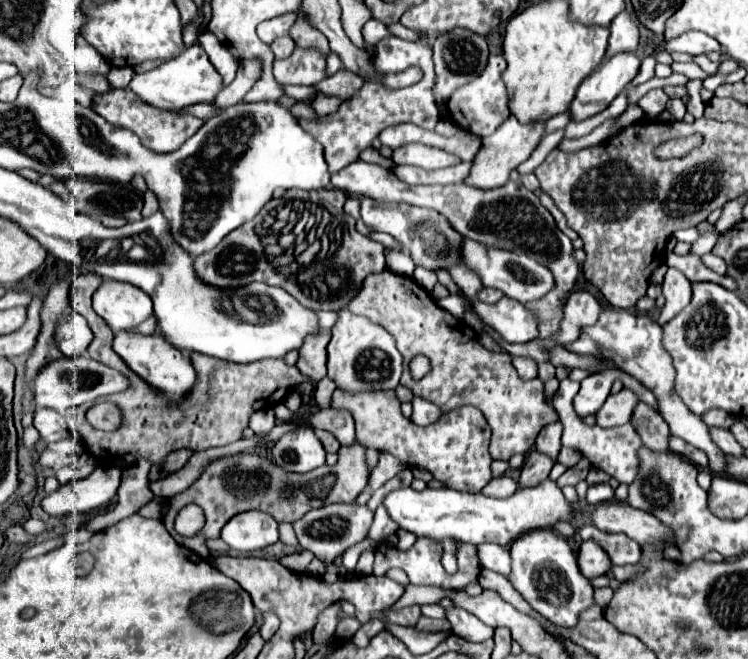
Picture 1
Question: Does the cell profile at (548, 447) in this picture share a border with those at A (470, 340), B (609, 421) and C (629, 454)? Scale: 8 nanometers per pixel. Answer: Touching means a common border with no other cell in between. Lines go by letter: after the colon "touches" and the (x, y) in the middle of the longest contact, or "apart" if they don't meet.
A: touches (540, 431)
B: apart
C: touches (562, 432)

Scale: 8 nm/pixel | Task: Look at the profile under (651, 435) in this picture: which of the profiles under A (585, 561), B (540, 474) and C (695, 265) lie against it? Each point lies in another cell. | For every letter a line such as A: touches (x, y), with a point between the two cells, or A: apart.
A: apart
B: apart
C: apart

